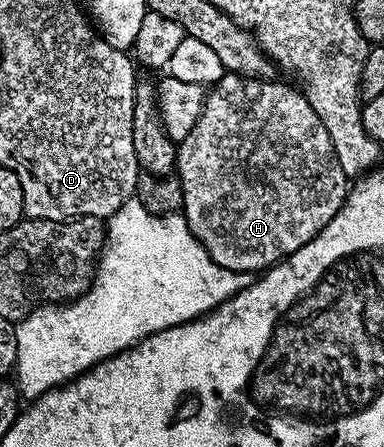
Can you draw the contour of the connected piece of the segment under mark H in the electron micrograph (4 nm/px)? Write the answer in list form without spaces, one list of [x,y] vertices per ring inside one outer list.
[[[226,73],[219,82],[212,84],[211,90],[205,97],[203,113],[199,117],[199,121],[195,121],[195,129],[191,129],[191,133],[187,133],[187,137],[177,148],[175,174],[183,185],[185,220],[193,236],[203,245],[203,249],[207,249],[209,256],[219,265],[223,265],[223,269],[242,273],[264,272],[278,260],[294,255],[300,247],[307,245],[307,241],[315,238],[328,225],[331,217],[335,217],[335,213],[339,213],[339,209],[345,203],[347,176],[343,173],[343,165],[339,165],[339,161],[335,157],[335,149],[331,145],[331,137],[327,133],[327,129],[323,129],[323,121],[319,121],[315,109],[311,109],[307,97],[296,86],[287,87],[285,84],[277,82],[259,78],[247,79],[244,75]]]

